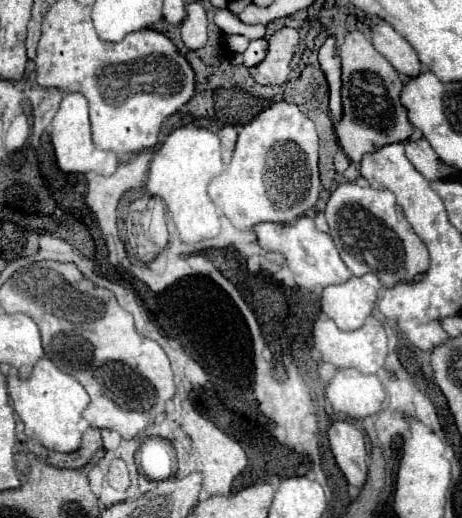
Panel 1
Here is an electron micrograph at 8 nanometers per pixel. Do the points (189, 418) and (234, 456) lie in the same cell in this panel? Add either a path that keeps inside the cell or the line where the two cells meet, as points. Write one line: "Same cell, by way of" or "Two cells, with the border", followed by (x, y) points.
Same cell, by way of (207, 444)

